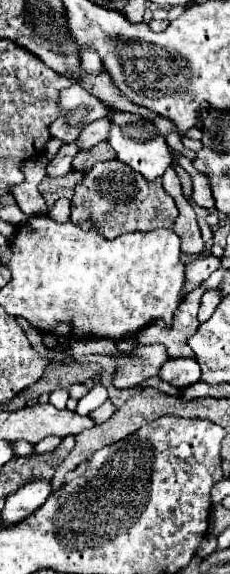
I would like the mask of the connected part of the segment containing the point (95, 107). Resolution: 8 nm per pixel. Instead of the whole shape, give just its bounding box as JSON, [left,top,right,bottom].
[49,84,109,142]

